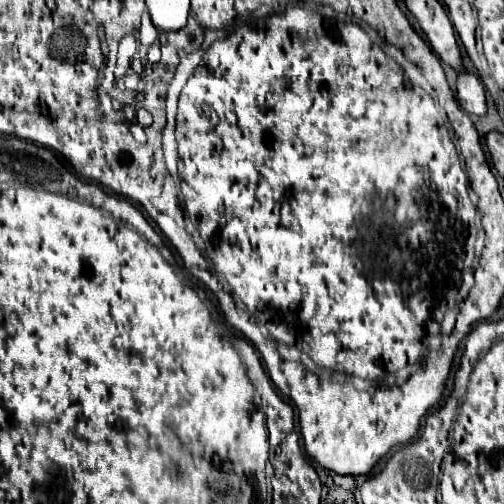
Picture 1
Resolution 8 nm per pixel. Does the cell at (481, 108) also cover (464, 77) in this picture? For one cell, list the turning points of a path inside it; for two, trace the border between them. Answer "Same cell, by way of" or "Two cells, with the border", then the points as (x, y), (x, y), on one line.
Same cell, by way of (473, 93)

